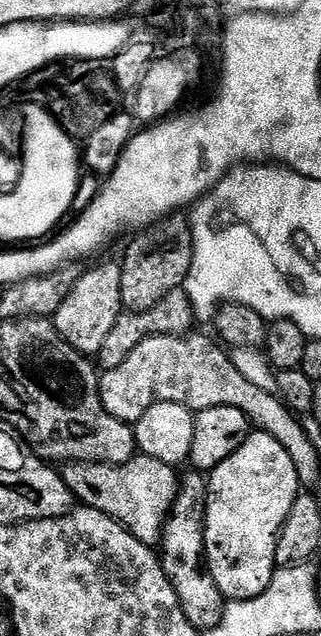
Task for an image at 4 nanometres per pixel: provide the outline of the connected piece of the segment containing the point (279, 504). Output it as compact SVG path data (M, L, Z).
M253 430L250 431L248 438L243 442L243 446L239 446L239 450L235 450L235 454L231 454L231 458L227 458L218 468L214 468L212 472L208 473L207 483L209 485L209 495L205 497L205 562L211 570L211 578L215 578L215 586L219 586L219 590L226 601L255 599L269 588L273 573L279 568L277 562L277 535L280 534L281 527L285 525L285 519L291 514L291 506L297 501L303 488L299 474L295 470L295 462L291 462L291 454L287 454L287 450L283 450L279 441L271 438L266 432Z

